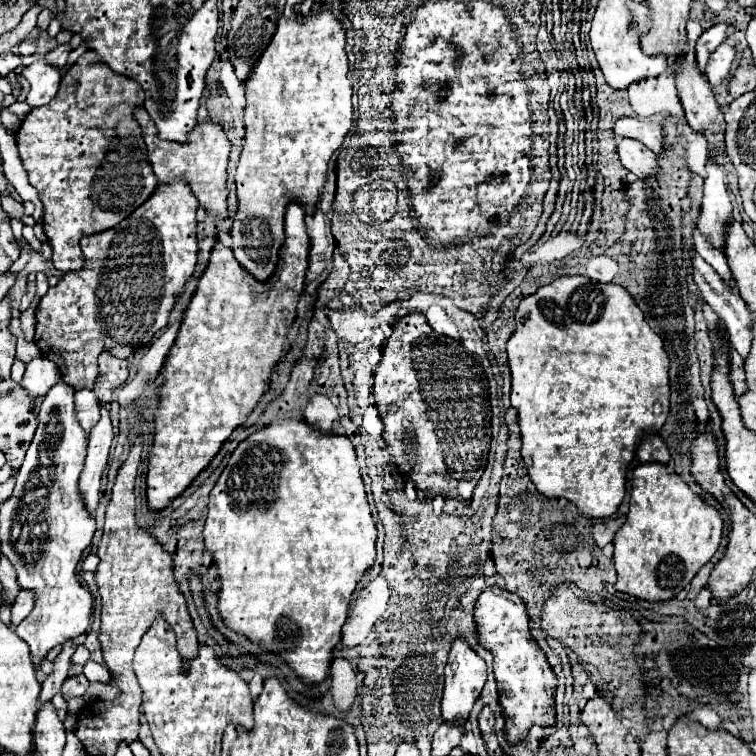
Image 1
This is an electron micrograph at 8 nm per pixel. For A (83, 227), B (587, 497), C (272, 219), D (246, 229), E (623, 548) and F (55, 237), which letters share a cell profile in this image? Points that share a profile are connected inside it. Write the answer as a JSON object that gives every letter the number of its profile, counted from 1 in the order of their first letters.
{"A":1,"B":2,"C":3,"D":3,"E":4,"F":1}

